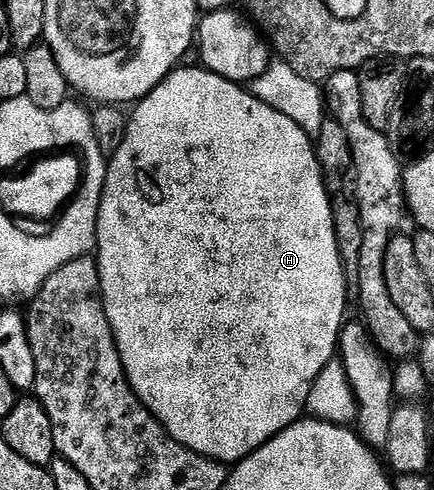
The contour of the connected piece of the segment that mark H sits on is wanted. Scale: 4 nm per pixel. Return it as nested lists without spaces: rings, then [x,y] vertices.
[[[179,66],[170,72],[157,86],[147,94],[143,100],[137,101],[136,107],[129,113],[128,123],[126,125],[126,137],[124,146],[116,150],[116,154],[109,157],[106,165],[106,181],[102,187],[102,201],[98,211],[98,235],[96,237],[96,259],[98,261],[98,273],[100,274],[100,286],[102,287],[102,301],[108,314],[108,322],[112,326],[114,341],[118,347],[118,353],[122,359],[122,365],[126,371],[126,376],[130,380],[132,390],[140,398],[140,402],[156,419],[164,426],[164,430],[180,446],[192,450],[196,454],[206,456],[210,460],[216,460],[219,464],[233,466],[239,460],[245,460],[257,450],[263,448],[274,436],[280,435],[288,426],[292,426],[296,421],[303,419],[306,412],[306,403],[310,397],[312,386],[316,378],[320,378],[320,370],[328,366],[328,362],[335,359],[338,352],[338,341],[342,335],[344,321],[346,316],[346,277],[348,271],[342,264],[340,250],[337,244],[337,227],[334,225],[335,205],[330,205],[330,192],[328,180],[323,175],[321,162],[318,160],[318,149],[315,141],[292,118],[280,114],[280,110],[272,110],[260,98],[256,98],[249,87],[235,84],[233,80],[224,78],[220,74],[208,71],[207,68],[195,66],[195,68],[186,68]]]

